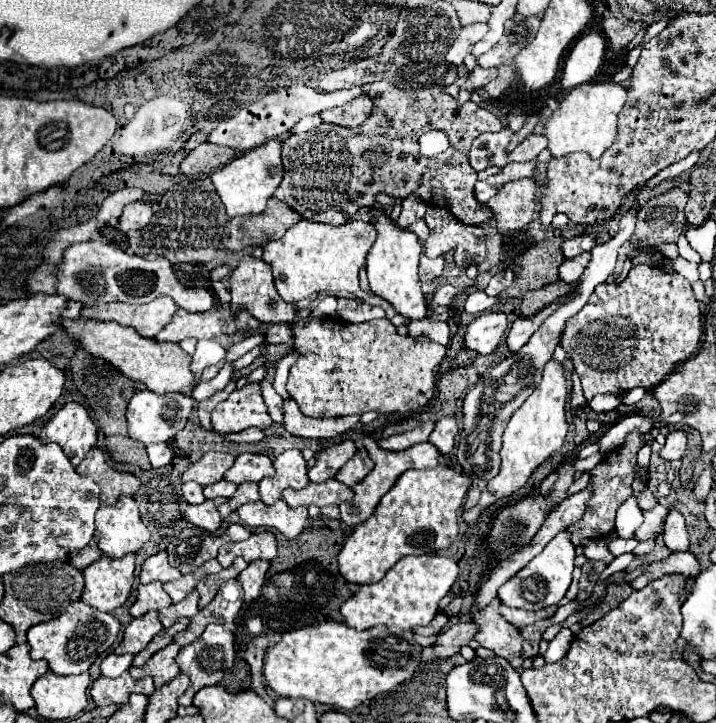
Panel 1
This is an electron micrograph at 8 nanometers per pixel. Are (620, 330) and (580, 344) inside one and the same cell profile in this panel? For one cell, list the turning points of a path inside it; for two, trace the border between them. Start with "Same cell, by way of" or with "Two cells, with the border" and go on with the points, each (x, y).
Same cell, by way of (601, 335)

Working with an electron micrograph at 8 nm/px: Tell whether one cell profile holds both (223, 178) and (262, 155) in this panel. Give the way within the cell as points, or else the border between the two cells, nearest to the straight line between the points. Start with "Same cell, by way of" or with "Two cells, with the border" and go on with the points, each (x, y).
Same cell, by way of (245, 170)

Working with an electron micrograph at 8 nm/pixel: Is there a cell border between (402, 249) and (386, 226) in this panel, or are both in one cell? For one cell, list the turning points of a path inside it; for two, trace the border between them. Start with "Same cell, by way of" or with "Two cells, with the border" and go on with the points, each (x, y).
Same cell, by way of (394, 240)

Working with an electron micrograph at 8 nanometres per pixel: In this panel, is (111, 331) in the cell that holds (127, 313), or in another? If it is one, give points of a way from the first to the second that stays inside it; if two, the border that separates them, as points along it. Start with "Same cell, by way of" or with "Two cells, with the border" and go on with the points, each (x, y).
Two cells, with the border (81, 317), (103, 322), (117, 322), (117, 324), (135, 329), (145, 338), (155, 338)

